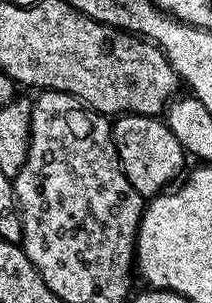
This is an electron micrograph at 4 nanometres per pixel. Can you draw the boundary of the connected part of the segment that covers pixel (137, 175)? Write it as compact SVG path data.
M127 113L118 116L112 122L112 127L113 142L115 151L119 155L119 163L127 175L131 187L135 187L135 191L139 191L142 199L156 197L166 186L176 182L182 176L183 170L186 168L187 154L182 149L179 139L175 139L175 135L171 135L171 131L165 126L165 122L160 116L144 117L138 113Z

